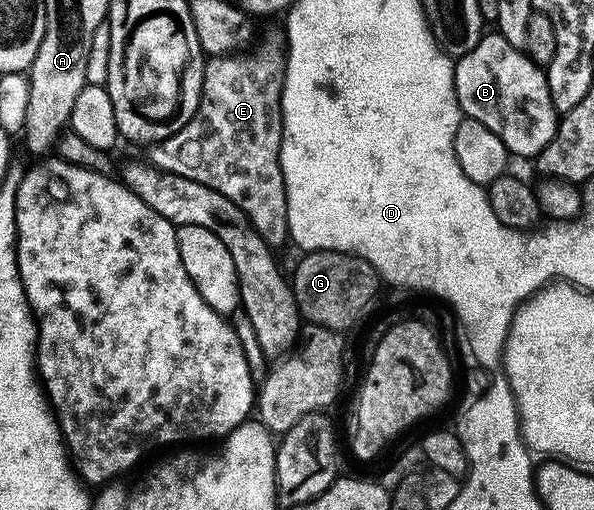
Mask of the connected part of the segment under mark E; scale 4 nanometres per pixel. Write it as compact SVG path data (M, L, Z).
M272 30L258 42L255 50L262 52L262 56L253 56L251 52L229 52L207 59L204 68L204 93L196 114L179 127L180 131L173 138L166 139L150 158L161 170L169 170L198 184L206 184L229 198L250 219L252 227L273 247L279 248L284 238L286 242L289 237L288 197L284 187L284 173L280 167L280 145L284 135L280 101L286 63L285 35L281 31L279 34Z

